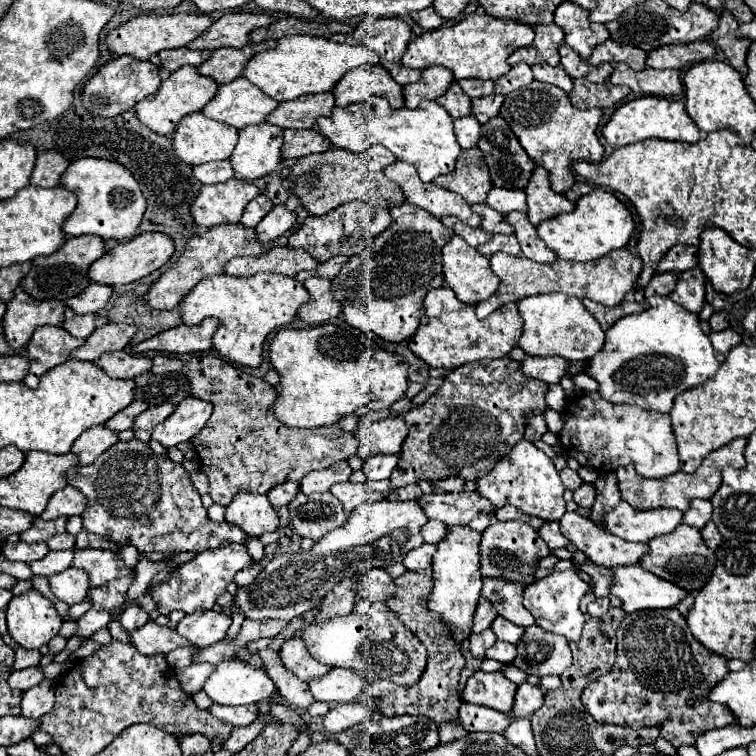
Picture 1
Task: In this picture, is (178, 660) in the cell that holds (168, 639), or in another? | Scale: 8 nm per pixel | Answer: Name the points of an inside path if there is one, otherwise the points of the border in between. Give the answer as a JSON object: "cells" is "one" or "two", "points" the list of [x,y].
{"cells":"two","points":[[166,656],[173,650],[179,648],[188,648],[193,658]]}

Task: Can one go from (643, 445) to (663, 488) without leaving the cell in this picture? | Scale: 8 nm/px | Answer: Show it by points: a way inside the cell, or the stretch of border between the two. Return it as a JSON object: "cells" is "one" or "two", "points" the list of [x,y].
{"cells":"two","points":[[616,472],[616,469],[624,465],[633,465],[638,475],[642,475],[645,478],[659,479],[674,475],[674,473],[680,470]]}

